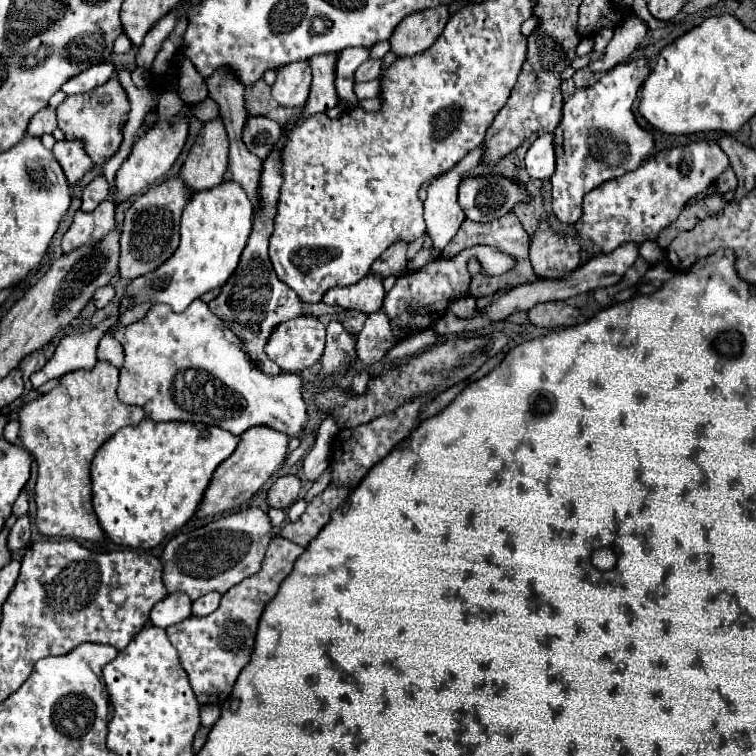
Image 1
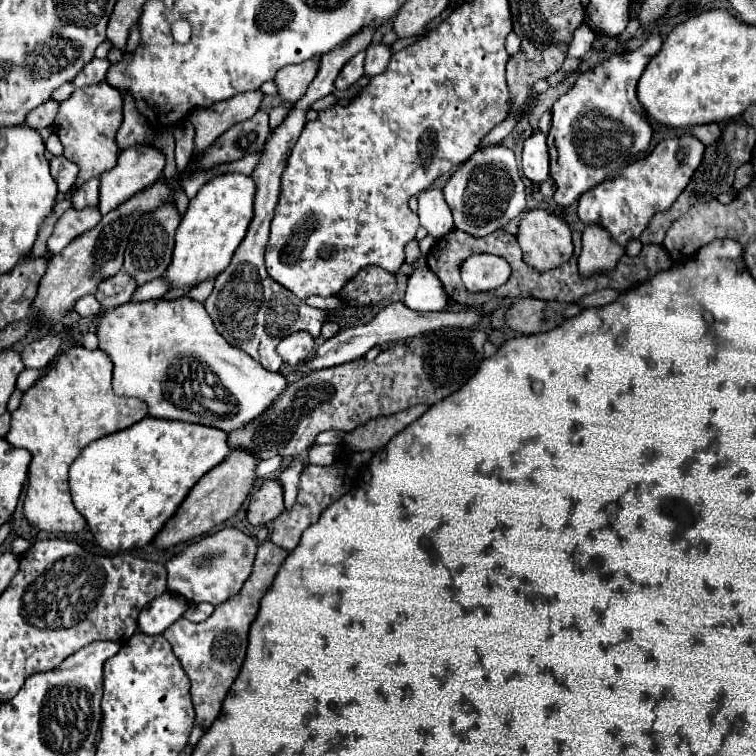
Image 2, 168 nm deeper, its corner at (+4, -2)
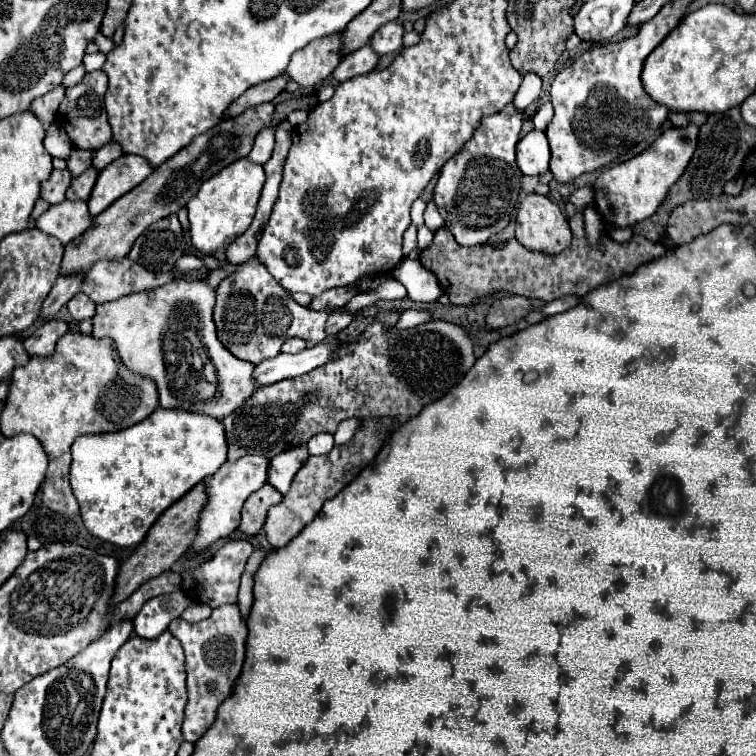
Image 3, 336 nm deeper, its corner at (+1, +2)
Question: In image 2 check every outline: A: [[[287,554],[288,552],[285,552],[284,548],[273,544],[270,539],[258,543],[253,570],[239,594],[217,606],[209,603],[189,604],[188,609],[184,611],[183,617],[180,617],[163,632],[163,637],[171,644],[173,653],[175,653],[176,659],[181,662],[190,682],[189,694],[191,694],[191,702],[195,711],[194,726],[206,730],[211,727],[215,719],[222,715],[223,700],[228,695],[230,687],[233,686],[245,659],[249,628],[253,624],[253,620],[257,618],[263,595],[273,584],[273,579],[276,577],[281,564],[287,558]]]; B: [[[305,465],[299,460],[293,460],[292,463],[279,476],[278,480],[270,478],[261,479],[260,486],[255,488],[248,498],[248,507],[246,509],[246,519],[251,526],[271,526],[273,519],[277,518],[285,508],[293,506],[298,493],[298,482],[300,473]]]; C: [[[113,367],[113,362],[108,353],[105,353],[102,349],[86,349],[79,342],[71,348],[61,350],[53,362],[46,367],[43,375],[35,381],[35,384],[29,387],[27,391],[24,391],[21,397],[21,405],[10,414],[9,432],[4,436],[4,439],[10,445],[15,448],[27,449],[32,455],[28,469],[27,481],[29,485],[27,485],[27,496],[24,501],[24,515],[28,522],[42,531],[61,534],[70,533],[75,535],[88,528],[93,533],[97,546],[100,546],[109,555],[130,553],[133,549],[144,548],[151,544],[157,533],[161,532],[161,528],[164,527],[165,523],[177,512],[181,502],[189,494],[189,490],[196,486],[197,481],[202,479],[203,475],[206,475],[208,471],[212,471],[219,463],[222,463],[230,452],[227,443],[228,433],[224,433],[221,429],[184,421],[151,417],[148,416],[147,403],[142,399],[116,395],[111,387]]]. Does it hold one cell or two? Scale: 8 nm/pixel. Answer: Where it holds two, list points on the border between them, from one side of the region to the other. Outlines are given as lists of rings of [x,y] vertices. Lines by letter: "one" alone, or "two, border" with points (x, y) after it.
A: two, border (215, 606), (212, 612), (199, 622), (189, 621), (182, 617)
B: two, border (278, 480), (277, 482), (282, 488), (283, 503), (286, 507)
C: two, border (147, 416), (122, 430), (92, 440), (70, 463), (67, 478), (71, 500), (88, 527)

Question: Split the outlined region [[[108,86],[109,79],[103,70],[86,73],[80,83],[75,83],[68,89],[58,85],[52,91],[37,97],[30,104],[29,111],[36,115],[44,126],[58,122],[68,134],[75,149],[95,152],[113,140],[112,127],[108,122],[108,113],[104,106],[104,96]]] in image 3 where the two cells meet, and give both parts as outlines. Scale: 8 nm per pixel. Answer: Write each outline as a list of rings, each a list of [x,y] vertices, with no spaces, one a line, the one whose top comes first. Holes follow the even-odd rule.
[[[96,70],[93,73],[86,73],[80,83],[65,89],[55,122],[66,131],[75,149],[95,152],[113,140],[112,127],[108,122],[108,113],[104,106],[104,96],[108,86],[109,79],[106,73],[103,70]]]
[[[58,85],[52,91],[34,99],[32,104],[30,104],[29,111],[36,115],[36,118],[44,126],[52,124],[57,118],[57,111],[60,108],[60,102],[64,98],[64,95],[65,87]]]

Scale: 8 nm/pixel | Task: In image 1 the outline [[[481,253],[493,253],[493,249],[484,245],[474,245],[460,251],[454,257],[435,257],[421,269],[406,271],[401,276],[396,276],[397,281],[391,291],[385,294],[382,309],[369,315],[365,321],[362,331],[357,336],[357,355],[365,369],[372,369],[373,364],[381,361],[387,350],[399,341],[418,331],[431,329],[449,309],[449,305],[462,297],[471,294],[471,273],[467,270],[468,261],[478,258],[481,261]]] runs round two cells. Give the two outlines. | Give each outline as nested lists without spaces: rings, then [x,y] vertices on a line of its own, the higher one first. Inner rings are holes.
[[[474,245],[460,251],[454,257],[435,257],[421,269],[406,271],[401,276],[396,276],[397,281],[391,291],[385,294],[383,300],[383,312],[386,313],[393,334],[393,345],[418,331],[431,329],[449,309],[449,305],[462,297],[469,297],[471,294],[471,273],[467,270],[468,261],[478,258],[481,261],[481,253],[493,253],[493,249],[484,245]]]
[[[383,308],[369,315],[362,331],[357,336],[357,355],[365,369],[372,369],[373,364],[381,361],[387,350],[393,345],[393,334],[389,319]]]

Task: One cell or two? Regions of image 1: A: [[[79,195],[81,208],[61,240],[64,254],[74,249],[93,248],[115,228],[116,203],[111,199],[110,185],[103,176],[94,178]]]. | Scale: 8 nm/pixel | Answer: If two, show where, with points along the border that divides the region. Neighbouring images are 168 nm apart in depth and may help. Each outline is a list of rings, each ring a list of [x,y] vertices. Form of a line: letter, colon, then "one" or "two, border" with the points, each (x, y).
A: two, border (110, 199), (106, 198), (90, 211), (80, 210)

